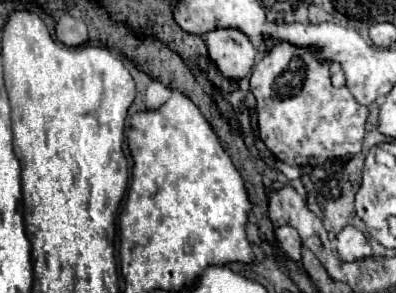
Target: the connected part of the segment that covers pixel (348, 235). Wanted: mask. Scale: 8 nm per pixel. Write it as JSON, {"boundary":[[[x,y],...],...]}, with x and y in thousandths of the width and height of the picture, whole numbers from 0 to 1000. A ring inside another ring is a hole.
{"boundary":[[[876,771],[851,799],[851,867],[866,894],[896,894],[937,874],[937,840],[912,785]]]}

